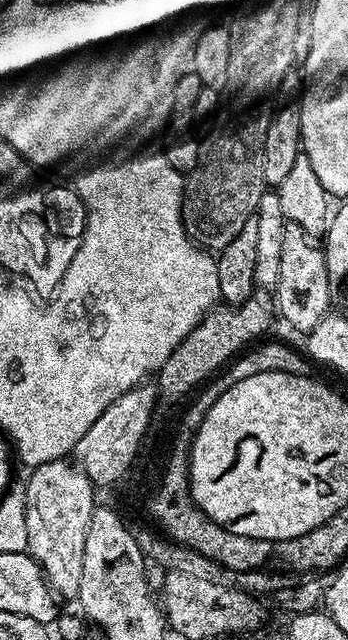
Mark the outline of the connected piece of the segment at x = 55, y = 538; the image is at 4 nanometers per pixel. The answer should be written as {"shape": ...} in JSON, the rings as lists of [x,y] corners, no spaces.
{"shape":[[[66,459],[48,461],[29,474],[30,480],[24,483],[28,524],[26,551],[41,565],[42,574],[55,596],[73,600],[83,576],[84,541],[96,508],[96,488],[81,467]]]}

